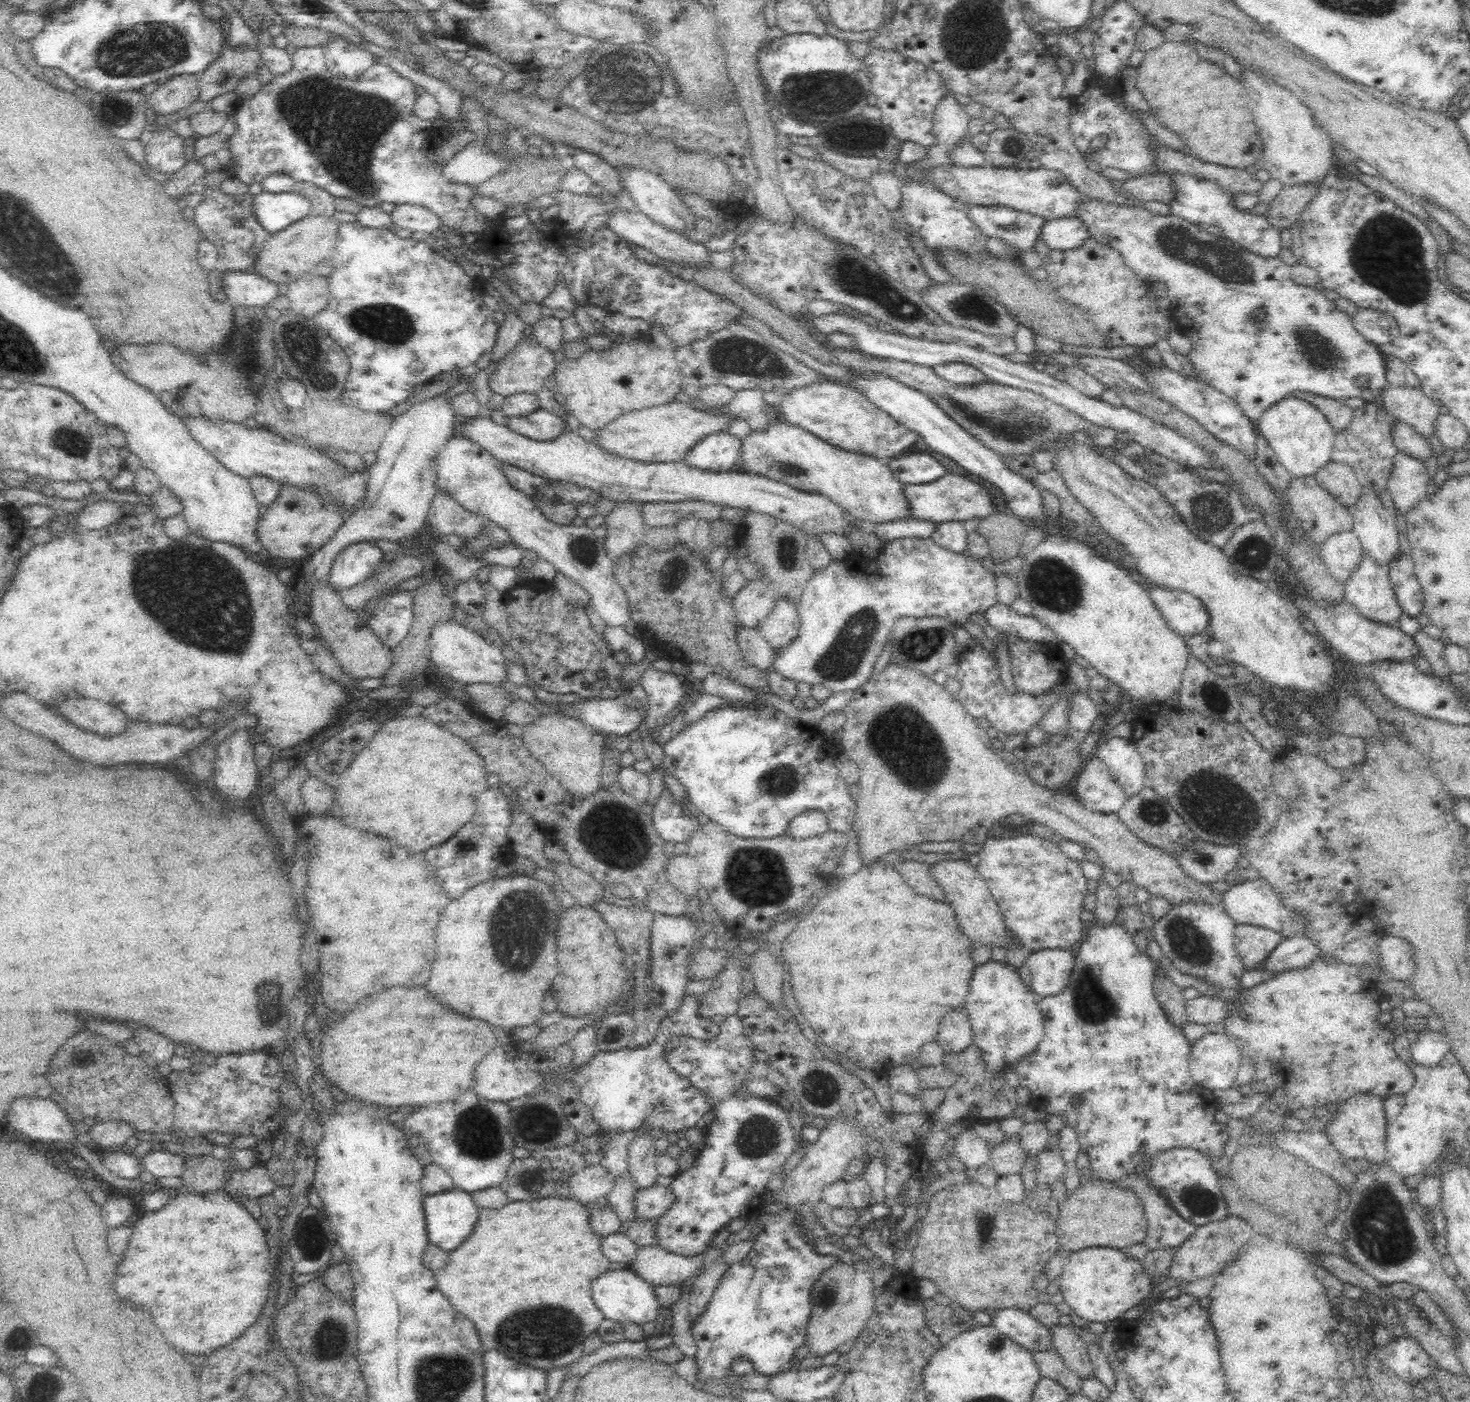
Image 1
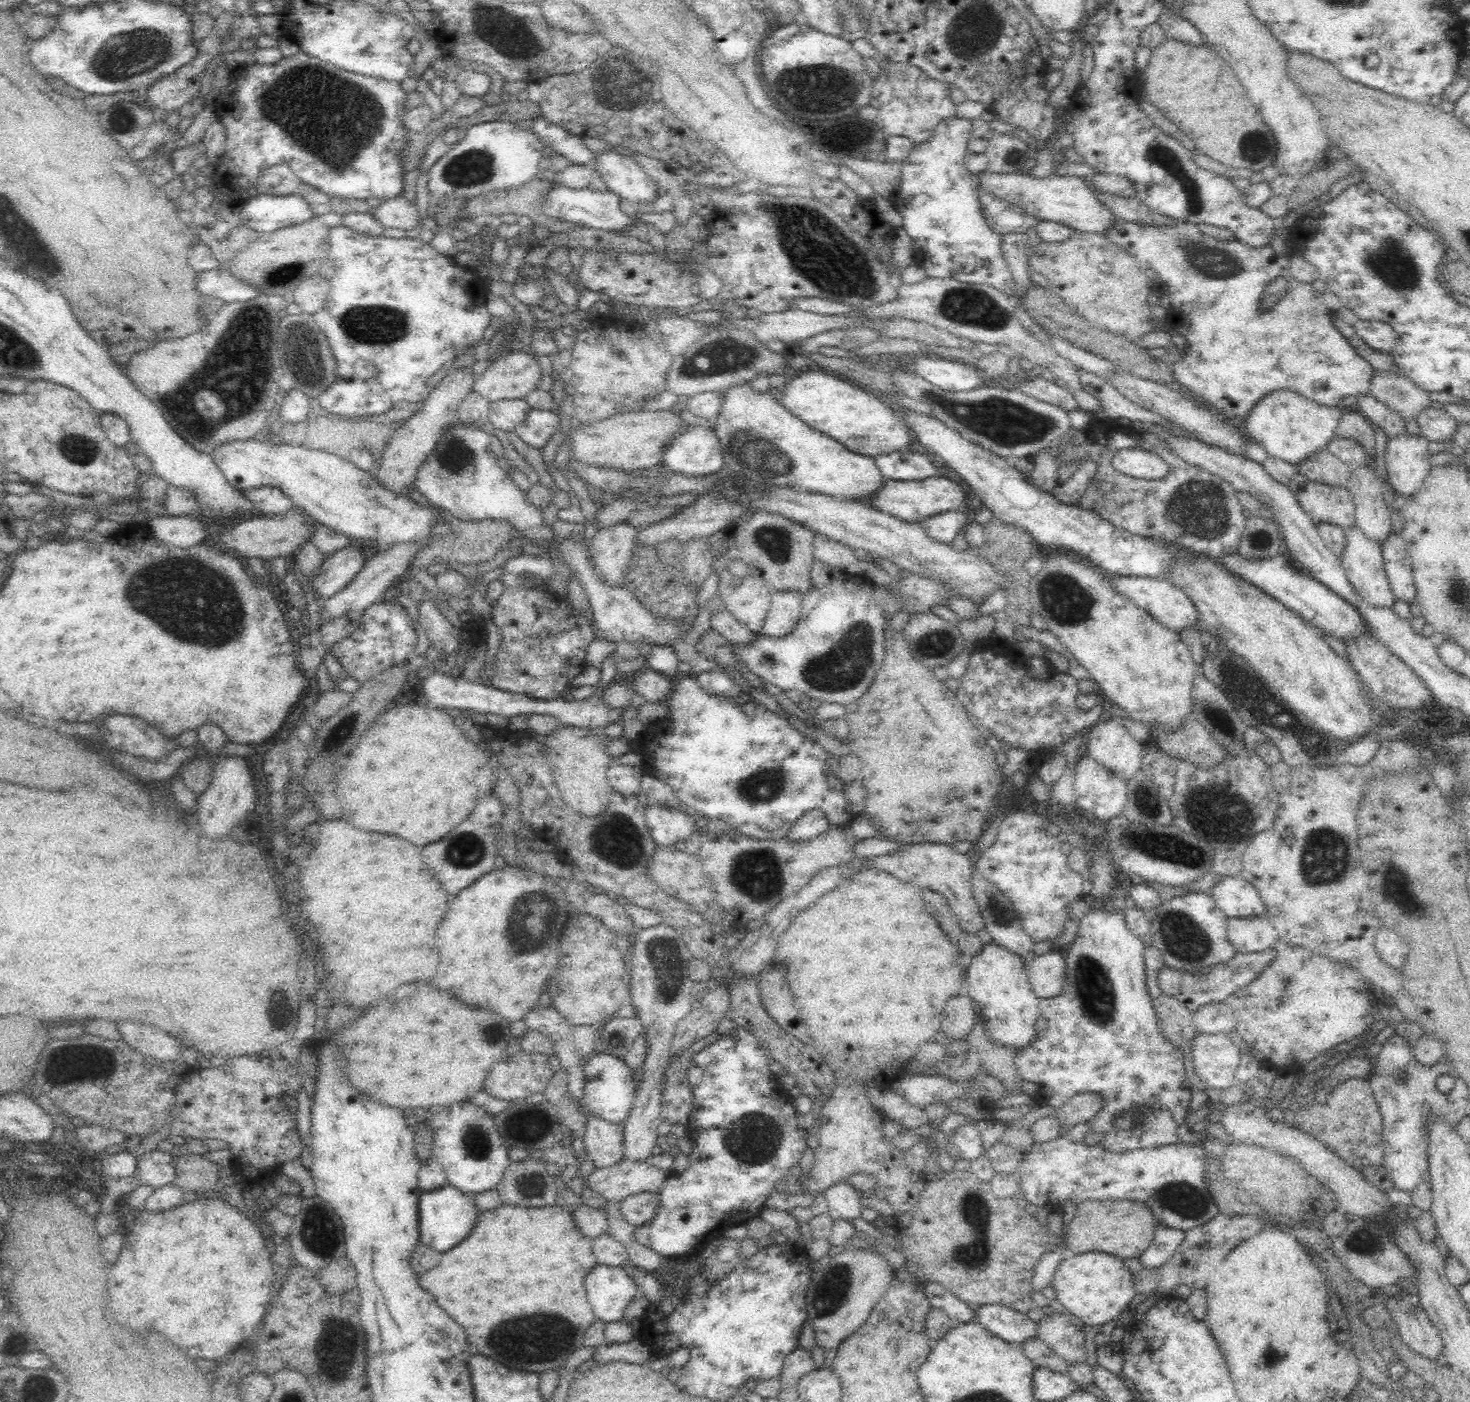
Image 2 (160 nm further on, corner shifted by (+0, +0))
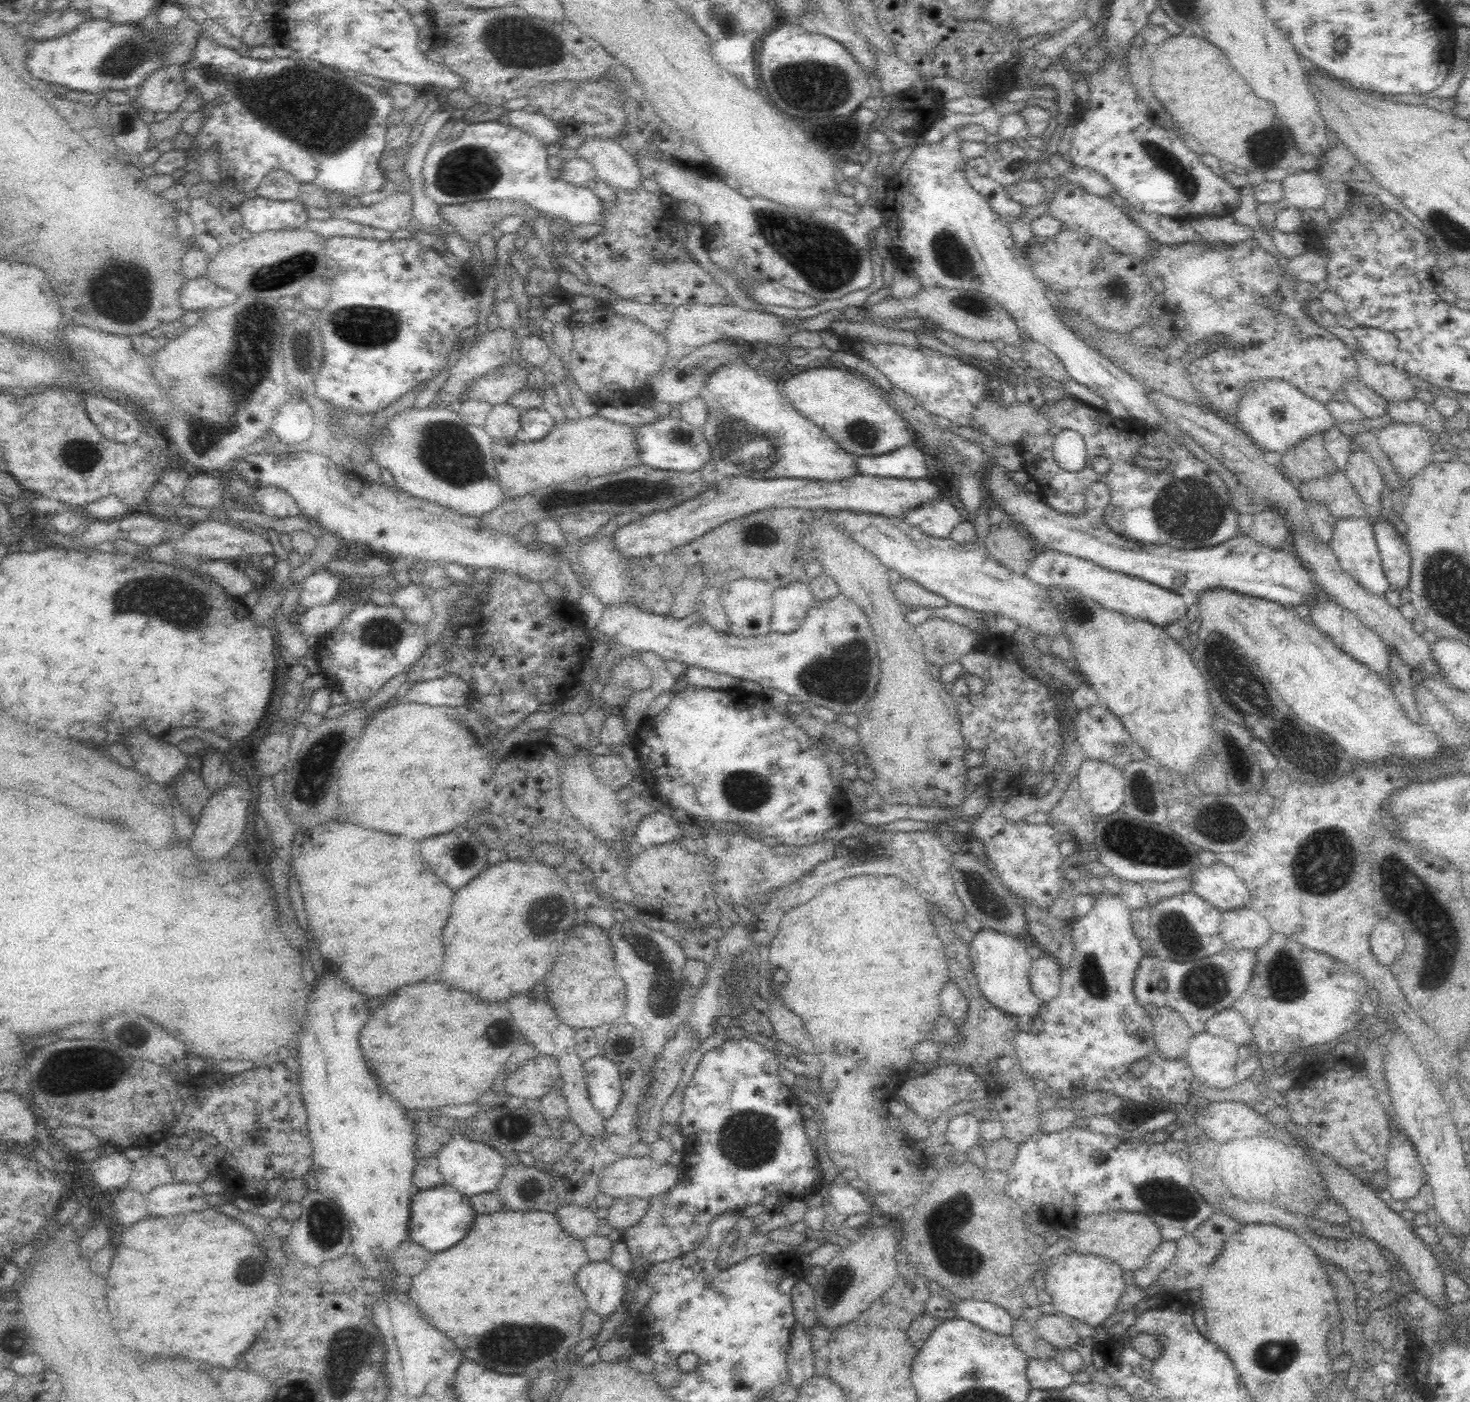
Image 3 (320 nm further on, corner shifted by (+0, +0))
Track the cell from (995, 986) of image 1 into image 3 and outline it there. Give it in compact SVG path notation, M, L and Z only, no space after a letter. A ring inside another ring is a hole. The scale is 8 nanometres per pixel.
M983 927L970 940L969 957L982 995L1004 1013L1018 1018L1020 1033L1028 1033L1028 1025L1043 1006L1029 986L1029 970L1033 960L1028 955L1028 949L1032 944L1026 936L1012 936L1007 932Z

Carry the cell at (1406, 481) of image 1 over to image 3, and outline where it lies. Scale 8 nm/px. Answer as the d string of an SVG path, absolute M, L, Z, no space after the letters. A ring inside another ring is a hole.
M1393 421L1375 433L1404 484L1432 462L1432 445L1436 437L1425 426Z

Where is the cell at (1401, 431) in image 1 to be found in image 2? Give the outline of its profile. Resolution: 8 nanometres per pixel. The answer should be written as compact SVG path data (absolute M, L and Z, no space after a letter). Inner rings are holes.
M1369 392L1356 396L1356 404L1352 409L1377 424L1389 438L1406 433L1405 418L1396 409L1374 398Z

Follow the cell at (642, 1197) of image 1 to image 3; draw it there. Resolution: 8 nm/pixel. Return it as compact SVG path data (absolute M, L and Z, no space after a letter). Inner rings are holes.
M624 1197L614 1199L612 1204L607 1207L606 1220L615 1234L624 1234L624 1230L640 1222L640 1217L646 1214L650 1204L649 1199L636 1197Z

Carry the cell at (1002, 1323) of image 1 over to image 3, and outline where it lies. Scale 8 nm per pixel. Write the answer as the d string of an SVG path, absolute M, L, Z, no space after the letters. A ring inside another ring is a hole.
M954 1298L951 1301L956 1311L955 1318L967 1320L996 1334L1009 1335L1012 1332L1014 1319L1004 1308L988 1301Z

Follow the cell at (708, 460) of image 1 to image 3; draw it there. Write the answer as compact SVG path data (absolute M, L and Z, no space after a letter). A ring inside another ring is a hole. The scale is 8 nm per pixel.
M664 415L656 422L646 422L642 426L632 427L634 427L634 445L638 451L638 461L642 465L662 470L692 472L700 470L712 458L708 441L701 428L692 426L680 417Z

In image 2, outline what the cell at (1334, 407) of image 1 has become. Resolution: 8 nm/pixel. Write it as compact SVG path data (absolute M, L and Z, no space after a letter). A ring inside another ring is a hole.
M1344 409L1341 414L1335 435L1340 438L1352 439L1360 444L1364 451L1370 455L1370 459L1375 462L1375 438L1374 430L1370 421L1356 410Z

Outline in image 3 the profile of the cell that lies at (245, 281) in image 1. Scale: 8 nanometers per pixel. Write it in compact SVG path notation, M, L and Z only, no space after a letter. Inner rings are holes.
M208 278L188 280L180 290L180 306L184 310L204 310L204 308L222 308L230 302L236 302L236 293L226 288L218 288Z

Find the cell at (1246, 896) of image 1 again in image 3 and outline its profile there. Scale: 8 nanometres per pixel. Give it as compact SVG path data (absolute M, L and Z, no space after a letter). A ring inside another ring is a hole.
M1219 858L1209 865L1201 863L1188 876L1190 891L1222 910L1248 905L1250 893L1248 887L1238 878L1232 866Z

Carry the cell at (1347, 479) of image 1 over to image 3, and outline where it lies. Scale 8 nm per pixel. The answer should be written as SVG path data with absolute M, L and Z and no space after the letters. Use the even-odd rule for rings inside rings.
M1323 432L1310 434L1304 440L1300 440L1300 442L1296 442L1296 444L1290 446L1288 450L1282 450L1280 462L1286 467L1288 474L1291 477L1296 477L1300 482L1314 481L1338 470L1336 463L1332 461L1328 451L1325 449Z

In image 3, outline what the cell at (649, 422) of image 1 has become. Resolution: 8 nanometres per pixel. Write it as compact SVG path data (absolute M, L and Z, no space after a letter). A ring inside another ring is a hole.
M596 414L556 422L544 438L522 442L518 437L493 440L492 461L505 498L515 499L536 489L568 482L571 478L601 477L640 465L634 445L634 427L612 422Z

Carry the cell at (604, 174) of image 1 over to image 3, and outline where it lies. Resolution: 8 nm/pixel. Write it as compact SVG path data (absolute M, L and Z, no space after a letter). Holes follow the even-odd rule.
M533 109L508 110L504 114L506 124L510 124L536 138L543 140L545 144L556 144L565 132L557 127L554 121L544 117Z

